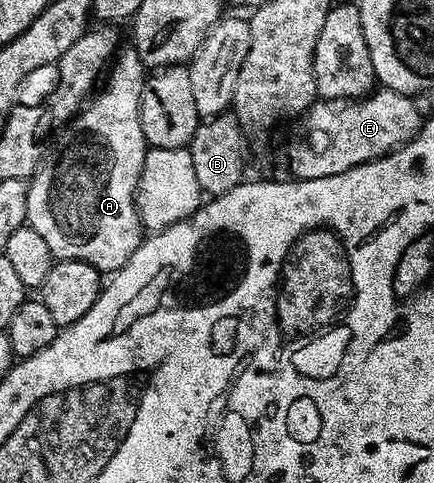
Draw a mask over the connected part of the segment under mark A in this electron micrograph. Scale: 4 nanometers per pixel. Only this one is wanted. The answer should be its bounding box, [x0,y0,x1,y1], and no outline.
[26,44,149,272]

